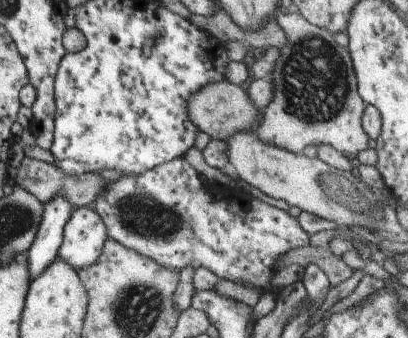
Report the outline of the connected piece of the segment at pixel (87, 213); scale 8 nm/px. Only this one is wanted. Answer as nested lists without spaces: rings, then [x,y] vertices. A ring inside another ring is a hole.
[[[93,205],[75,208],[66,223],[58,256],[79,271],[99,259],[107,238],[105,222]]]

